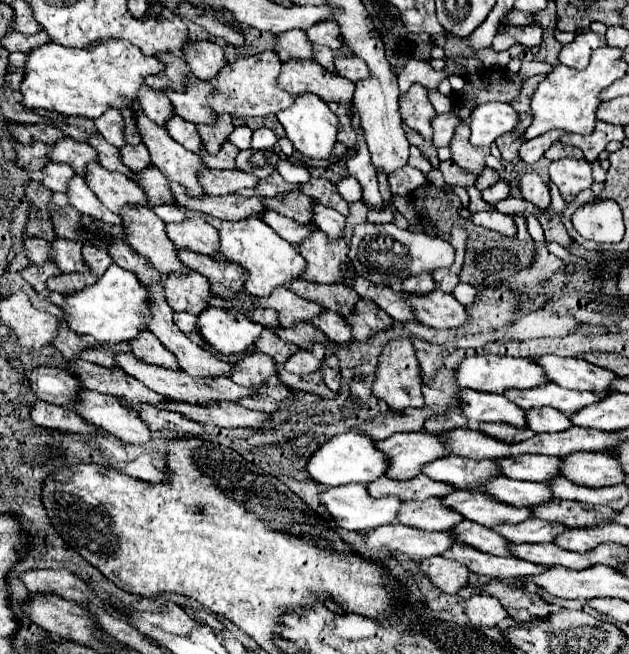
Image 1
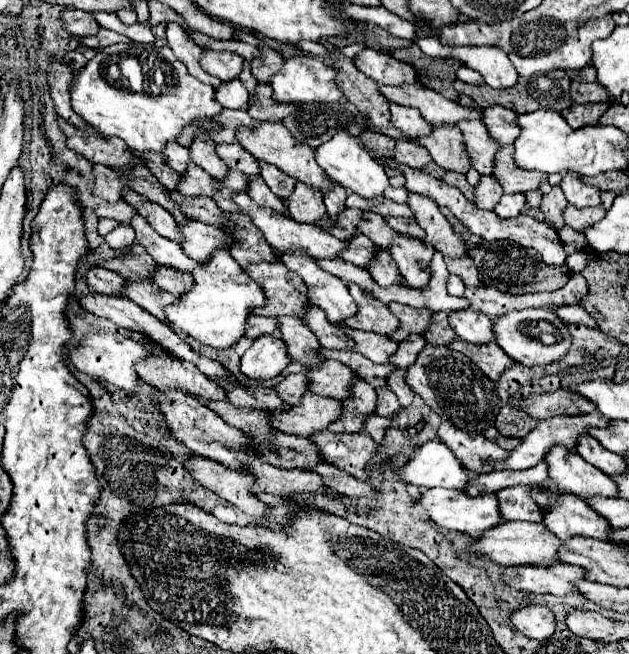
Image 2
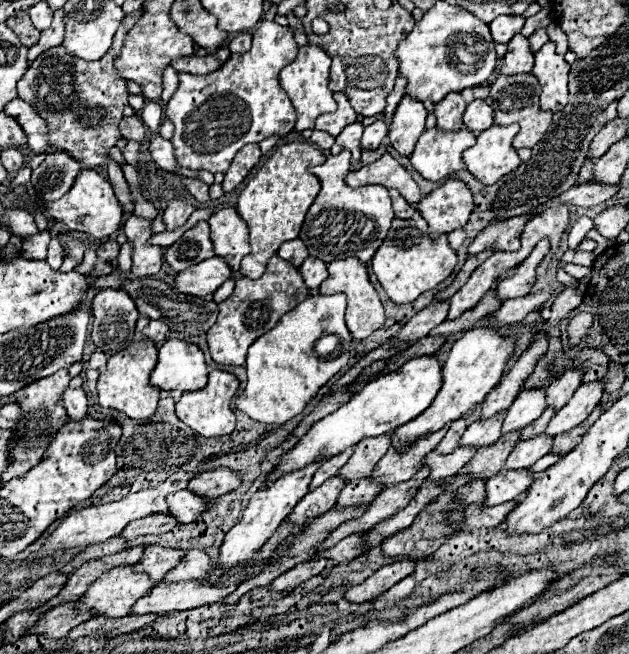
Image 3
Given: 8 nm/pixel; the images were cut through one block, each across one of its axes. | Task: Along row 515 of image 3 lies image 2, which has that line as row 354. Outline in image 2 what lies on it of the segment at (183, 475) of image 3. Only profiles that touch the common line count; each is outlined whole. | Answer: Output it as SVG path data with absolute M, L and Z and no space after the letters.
M94 332L82 340L78 350L70 352L70 360L78 370L82 370L98 380L106 380L124 392L138 392L140 378L138 378L134 366L136 366L136 362L142 362L148 356L150 356L150 350L138 338L120 336L120 334L94 334Z

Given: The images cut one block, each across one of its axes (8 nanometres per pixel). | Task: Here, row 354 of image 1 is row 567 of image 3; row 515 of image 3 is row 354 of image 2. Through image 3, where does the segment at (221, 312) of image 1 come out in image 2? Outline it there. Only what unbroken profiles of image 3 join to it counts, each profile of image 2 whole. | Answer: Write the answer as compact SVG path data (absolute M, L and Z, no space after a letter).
M260 336L240 358L240 370L252 380L272 380L290 364L286 344L276 336Z

